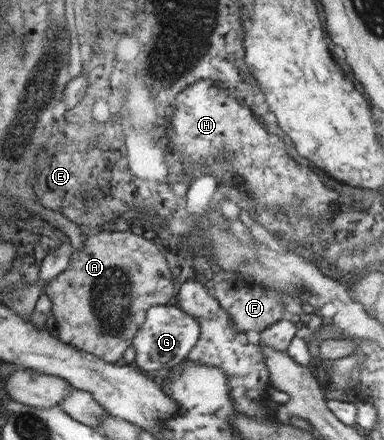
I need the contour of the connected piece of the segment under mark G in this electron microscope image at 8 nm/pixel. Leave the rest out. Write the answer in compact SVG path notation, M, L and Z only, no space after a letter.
M155 305L146 312L145 322L138 328L132 346L135 350L137 369L148 372L167 372L180 364L195 346L200 335L199 323L180 308Z

